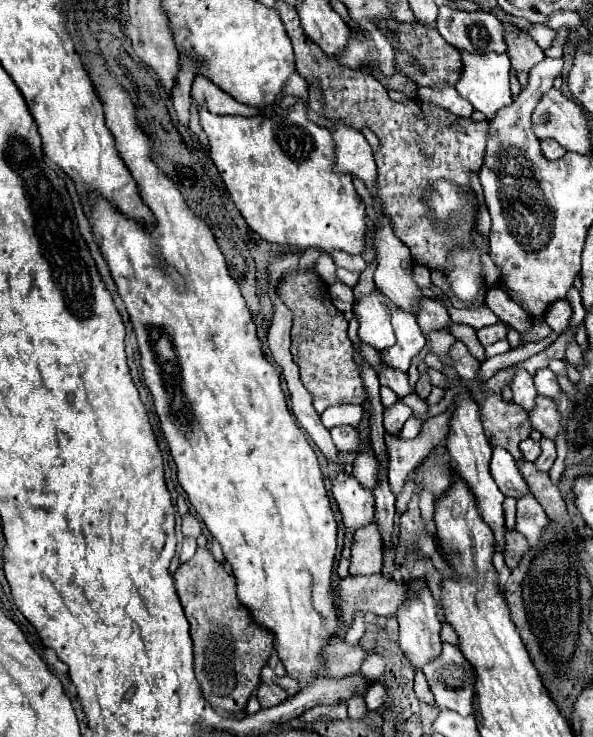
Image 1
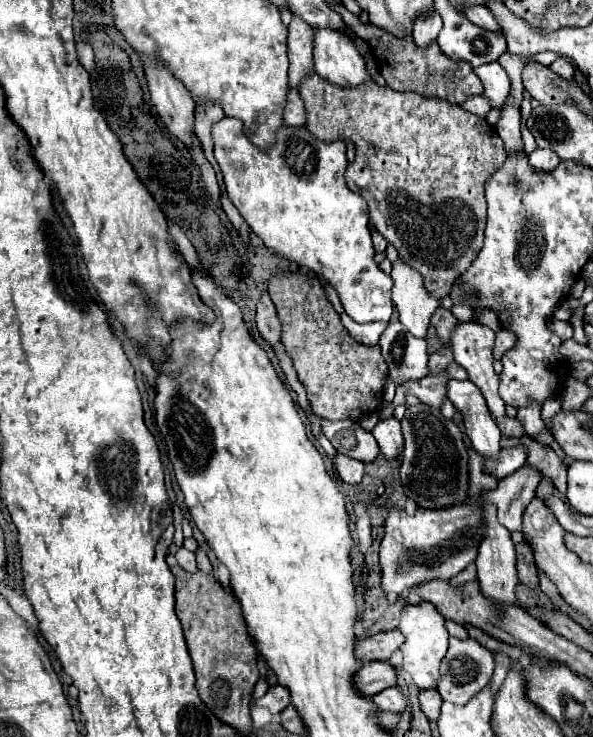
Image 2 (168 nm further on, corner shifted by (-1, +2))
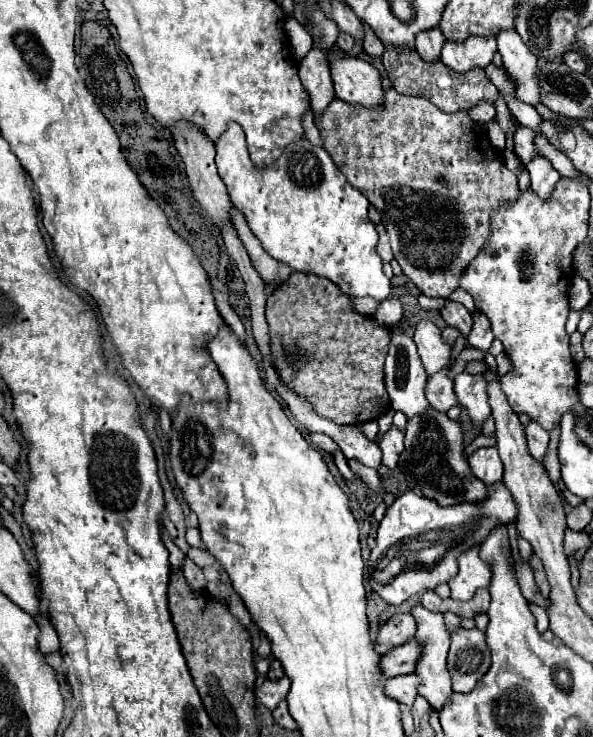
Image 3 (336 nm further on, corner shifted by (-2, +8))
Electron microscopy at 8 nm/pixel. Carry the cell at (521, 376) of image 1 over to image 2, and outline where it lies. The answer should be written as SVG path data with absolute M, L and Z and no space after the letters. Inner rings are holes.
M530 406L530 408L522 408L518 410L518 416L516 416L524 428L524 434L530 436L530 438L536 438L542 434L544 430L544 422L540 418L540 408L538 406Z

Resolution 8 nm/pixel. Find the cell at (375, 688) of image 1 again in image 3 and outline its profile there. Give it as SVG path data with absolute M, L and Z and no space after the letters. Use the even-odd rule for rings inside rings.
M415 674L395 676L385 682L385 692L387 692L387 696L391 696L393 700L397 700L405 706L413 706L413 700L417 696L417 684L419 684L419 680Z

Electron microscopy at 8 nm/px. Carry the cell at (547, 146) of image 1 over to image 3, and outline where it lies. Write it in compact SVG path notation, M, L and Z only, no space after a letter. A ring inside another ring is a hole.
M535 156L527 164L527 170L531 174L531 188L537 192L537 196L549 198L549 194L553 192L557 180L561 178L559 172L553 168L553 164L543 156Z

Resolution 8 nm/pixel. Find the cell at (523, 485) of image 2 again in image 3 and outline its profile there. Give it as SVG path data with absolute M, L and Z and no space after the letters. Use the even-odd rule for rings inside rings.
M503 482L491 484L487 500L481 504L439 506L435 500L415 492L401 494L387 508L377 530L375 548L369 556L371 590L389 604L401 604L413 594L433 590L437 584L455 576L459 554L471 550L471 546L479 546L495 526L515 522L517 514L515 500Z

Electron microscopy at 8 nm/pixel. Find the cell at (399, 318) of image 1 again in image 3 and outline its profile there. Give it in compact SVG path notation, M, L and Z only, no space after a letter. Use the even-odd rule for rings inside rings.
M391 330L391 342L385 360L385 384L393 410L401 410L407 418L413 418L415 414L423 414L425 408L429 406L423 392L425 382L427 382L427 372L423 372L423 362L419 360L419 352L415 348L411 334L407 330Z

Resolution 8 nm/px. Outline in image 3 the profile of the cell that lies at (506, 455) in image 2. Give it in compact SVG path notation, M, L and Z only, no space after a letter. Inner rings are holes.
M479 448L469 456L469 466L473 474L485 484L495 484L503 478L503 464L497 448Z

